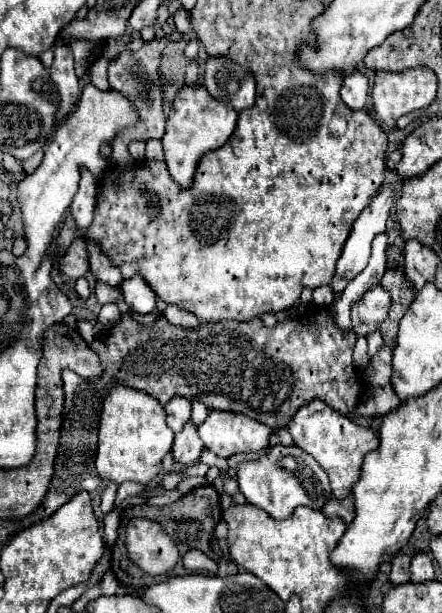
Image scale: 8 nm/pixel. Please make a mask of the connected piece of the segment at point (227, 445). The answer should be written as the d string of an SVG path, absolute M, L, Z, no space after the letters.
M214 410L204 424L198 426L198 434L204 446L220 458L230 458L238 452L260 452L270 444L272 428L244 418L244 414L232 414Z

